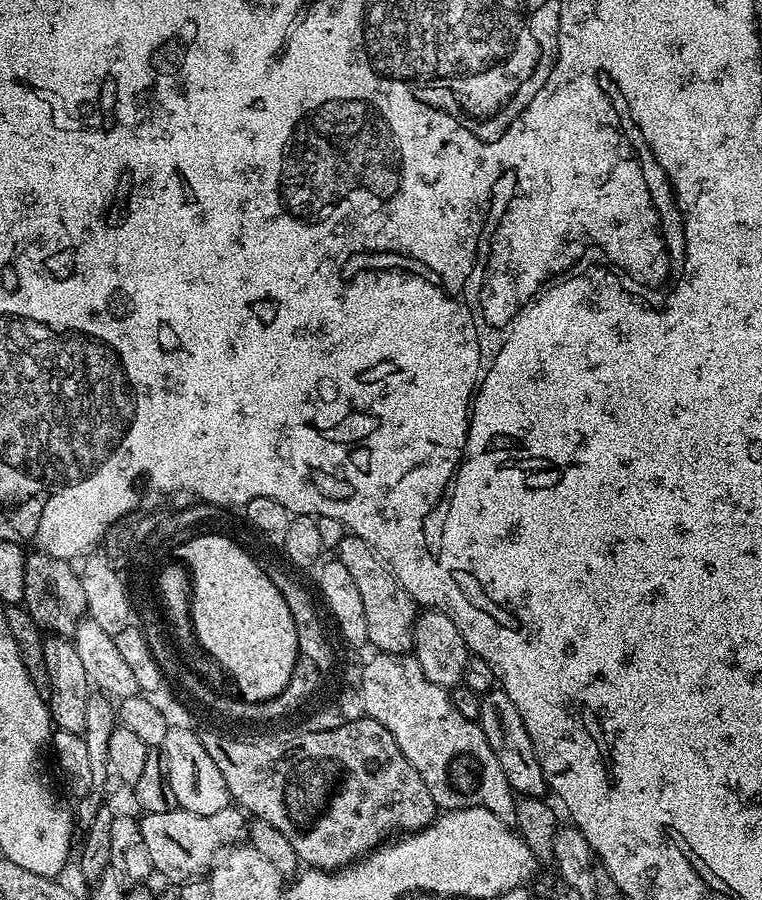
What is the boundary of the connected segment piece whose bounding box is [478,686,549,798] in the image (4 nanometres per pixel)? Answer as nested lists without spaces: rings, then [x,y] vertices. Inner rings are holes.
[[[497,686],[491,692],[481,695],[478,723],[482,734],[486,734],[486,742],[490,742],[490,750],[494,750],[494,758],[498,758],[498,766],[502,766],[502,774],[506,774],[506,782],[513,793],[521,797],[543,797],[545,795],[543,792],[547,793],[549,787],[542,774],[542,766],[530,742],[530,734],[526,734],[522,714],[514,710],[514,702],[510,702],[503,688]]]

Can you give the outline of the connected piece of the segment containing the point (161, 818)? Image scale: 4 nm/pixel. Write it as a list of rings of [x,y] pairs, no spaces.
[[[236,806],[217,810],[215,814],[190,814],[183,810],[162,814],[150,812],[141,815],[139,822],[142,842],[146,842],[146,850],[150,850],[153,869],[175,882],[203,877],[211,869],[217,854],[239,845],[246,836],[246,816]]]

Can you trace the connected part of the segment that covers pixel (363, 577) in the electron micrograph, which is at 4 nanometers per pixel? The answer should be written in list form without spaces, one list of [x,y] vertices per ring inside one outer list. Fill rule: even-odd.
[[[346,534],[340,545],[334,550],[335,555],[346,566],[354,586],[358,586],[358,595],[362,597],[362,606],[366,613],[366,634],[368,644],[384,654],[408,654],[413,651],[416,635],[416,617],[418,605],[410,594],[394,578],[388,565],[376,555],[376,551],[362,538]]]

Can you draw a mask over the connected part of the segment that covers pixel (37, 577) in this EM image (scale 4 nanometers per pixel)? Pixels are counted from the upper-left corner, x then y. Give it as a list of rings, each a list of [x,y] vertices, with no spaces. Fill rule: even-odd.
[[[39,550],[29,551],[26,558],[26,594],[23,607],[27,608],[41,630],[58,636],[71,637],[88,611],[86,594],[82,594],[80,573],[72,567],[69,561]]]

